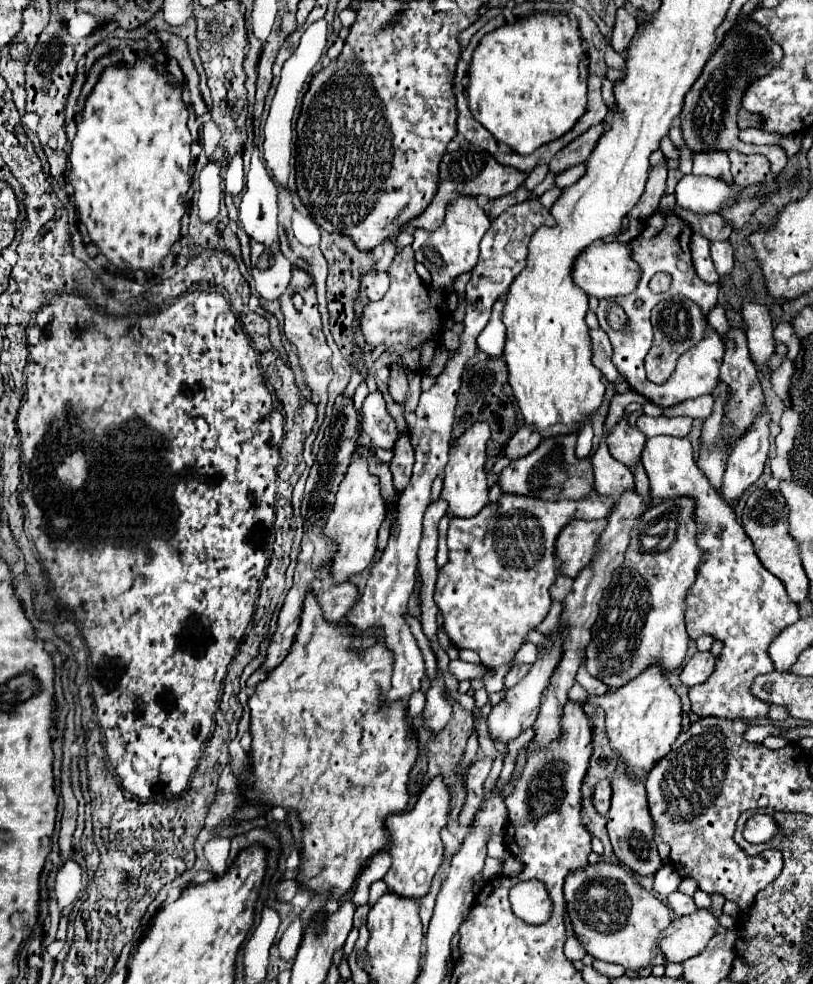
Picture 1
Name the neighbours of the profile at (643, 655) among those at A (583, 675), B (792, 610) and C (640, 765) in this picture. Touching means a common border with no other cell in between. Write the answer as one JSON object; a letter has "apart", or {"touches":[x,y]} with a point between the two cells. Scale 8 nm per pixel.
{"A":{"touches":[594,676]},"B":{"touches":[699,562]},"C":{"touches":[639,675]}}

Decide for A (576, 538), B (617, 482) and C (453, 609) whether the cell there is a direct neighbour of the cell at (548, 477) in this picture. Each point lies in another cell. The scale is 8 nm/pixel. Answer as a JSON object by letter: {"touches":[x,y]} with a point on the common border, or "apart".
{"A":"apart","B":{"touches":[592,467]},"C":{"touches":[546,499]}}

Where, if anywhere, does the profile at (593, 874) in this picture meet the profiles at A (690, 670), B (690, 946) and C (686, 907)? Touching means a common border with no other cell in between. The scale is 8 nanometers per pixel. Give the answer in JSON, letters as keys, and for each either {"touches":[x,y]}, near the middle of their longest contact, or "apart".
{"A":"apart","B":{"touches":[660,935]},"C":{"touches":[669,909]}}

